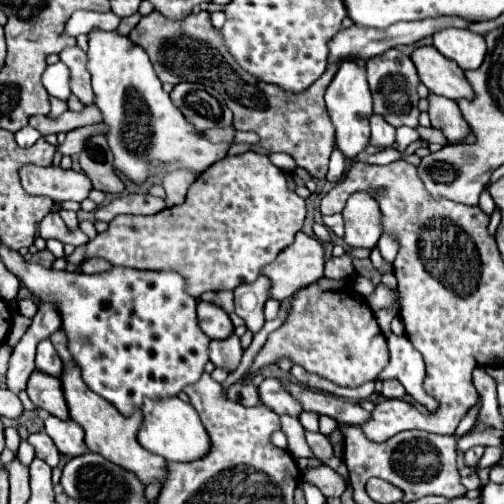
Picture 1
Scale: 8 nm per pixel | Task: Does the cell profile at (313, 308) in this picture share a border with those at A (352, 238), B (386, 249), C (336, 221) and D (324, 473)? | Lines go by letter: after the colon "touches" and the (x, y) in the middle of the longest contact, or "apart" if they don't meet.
A: apart
B: apart
C: apart
D: apart

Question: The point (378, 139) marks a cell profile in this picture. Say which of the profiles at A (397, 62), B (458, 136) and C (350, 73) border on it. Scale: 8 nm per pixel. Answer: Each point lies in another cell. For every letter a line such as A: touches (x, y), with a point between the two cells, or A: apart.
A: touches (385, 120)
B: apart
C: touches (369, 127)

